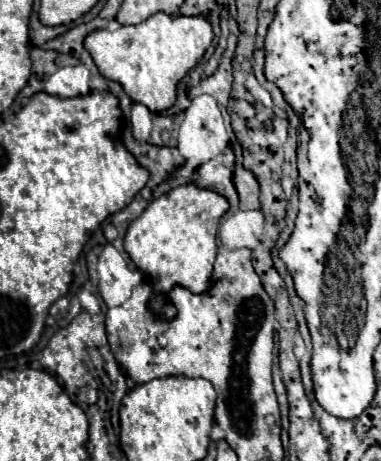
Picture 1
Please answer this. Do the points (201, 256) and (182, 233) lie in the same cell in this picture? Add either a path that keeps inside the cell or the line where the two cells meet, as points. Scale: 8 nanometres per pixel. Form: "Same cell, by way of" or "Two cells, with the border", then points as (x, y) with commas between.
Same cell, by way of (189, 246)

